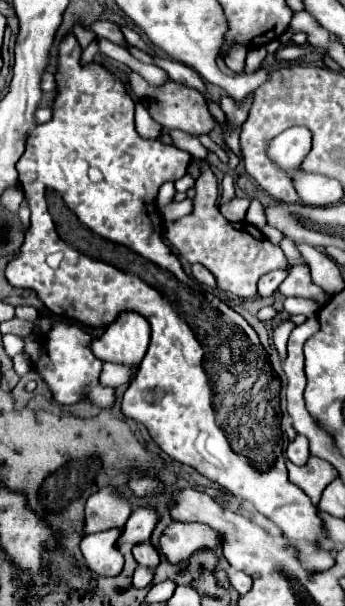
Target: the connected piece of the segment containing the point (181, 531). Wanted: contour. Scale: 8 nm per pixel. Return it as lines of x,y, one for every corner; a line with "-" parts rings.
170,521
158,539
158,551
172,565
186,561
194,551
208,547
214,549
222,541
220,533
202,523

